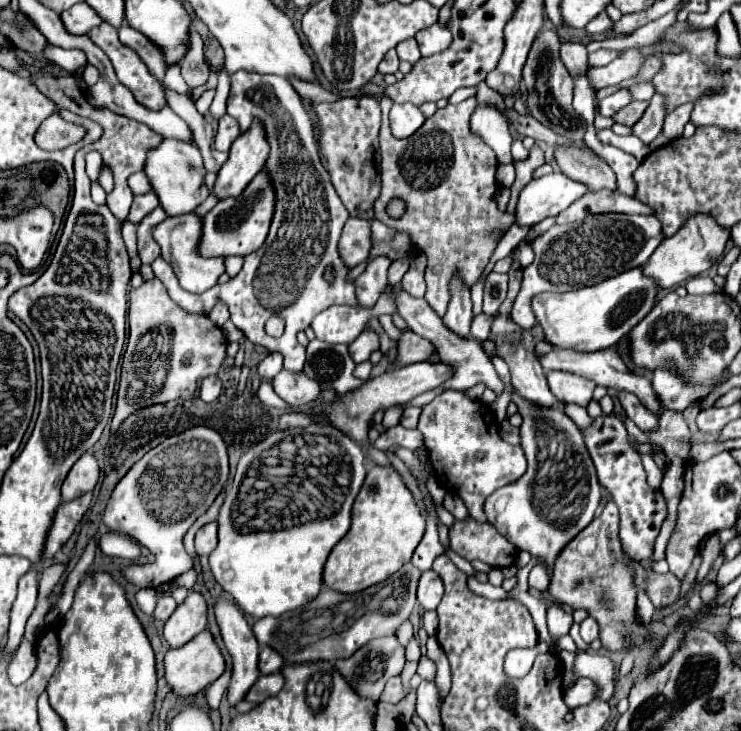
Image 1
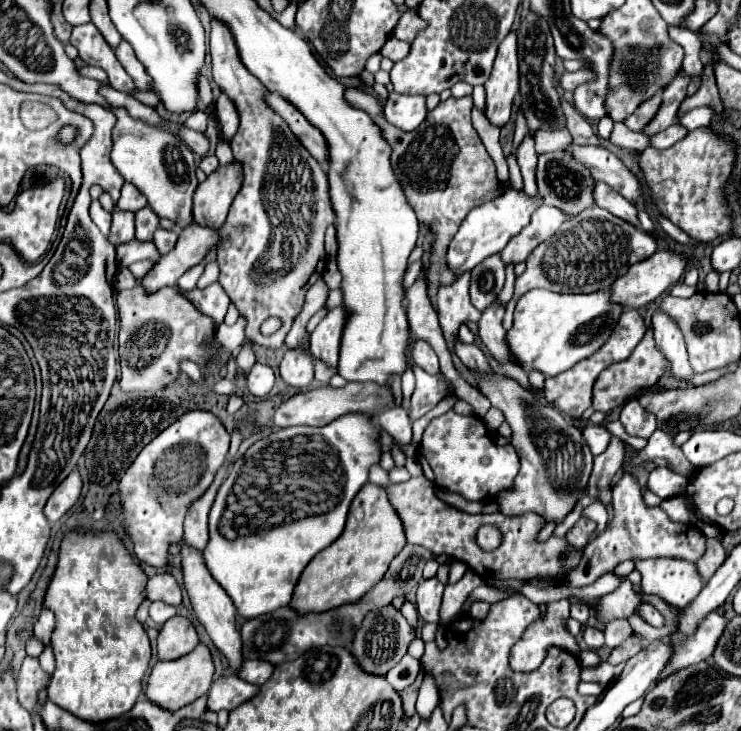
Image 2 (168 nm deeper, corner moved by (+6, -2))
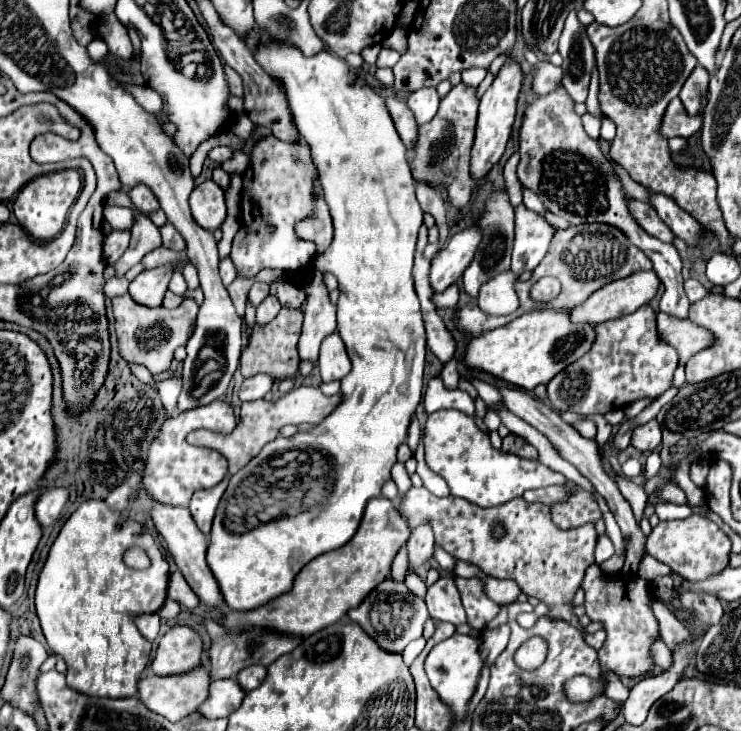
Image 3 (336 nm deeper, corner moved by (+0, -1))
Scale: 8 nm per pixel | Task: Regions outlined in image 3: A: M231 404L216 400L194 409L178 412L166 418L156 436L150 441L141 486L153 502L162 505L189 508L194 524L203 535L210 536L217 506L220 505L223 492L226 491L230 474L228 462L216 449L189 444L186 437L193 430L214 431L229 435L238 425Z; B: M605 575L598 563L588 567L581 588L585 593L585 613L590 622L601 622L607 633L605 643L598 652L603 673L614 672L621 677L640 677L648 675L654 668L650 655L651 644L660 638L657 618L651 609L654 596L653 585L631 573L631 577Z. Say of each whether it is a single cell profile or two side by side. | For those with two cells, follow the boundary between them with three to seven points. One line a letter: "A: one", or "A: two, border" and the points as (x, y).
A: two, border (227, 473), (217, 484), (209, 488), (199, 489), (189, 499), (188, 507)
B: one

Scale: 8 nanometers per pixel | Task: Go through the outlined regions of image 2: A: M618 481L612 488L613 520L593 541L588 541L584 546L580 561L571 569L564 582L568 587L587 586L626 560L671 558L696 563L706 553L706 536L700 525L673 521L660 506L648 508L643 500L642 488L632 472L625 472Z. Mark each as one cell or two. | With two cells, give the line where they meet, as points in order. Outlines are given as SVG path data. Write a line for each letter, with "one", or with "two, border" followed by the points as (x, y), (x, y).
A: one

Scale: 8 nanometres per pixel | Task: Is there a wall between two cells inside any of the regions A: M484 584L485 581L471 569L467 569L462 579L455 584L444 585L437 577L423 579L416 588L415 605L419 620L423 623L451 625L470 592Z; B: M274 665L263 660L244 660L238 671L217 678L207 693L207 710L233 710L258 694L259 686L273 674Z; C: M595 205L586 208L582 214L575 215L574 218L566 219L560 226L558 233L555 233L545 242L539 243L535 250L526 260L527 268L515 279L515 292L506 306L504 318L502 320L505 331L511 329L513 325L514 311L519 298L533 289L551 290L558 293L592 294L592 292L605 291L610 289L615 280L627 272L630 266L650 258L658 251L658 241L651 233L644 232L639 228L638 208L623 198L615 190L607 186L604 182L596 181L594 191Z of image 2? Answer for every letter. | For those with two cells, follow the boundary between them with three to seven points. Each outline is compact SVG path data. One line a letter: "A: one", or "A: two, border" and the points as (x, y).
A: two, border (444, 585), (439, 608), (440, 618), (443, 622)
B: two, border (235, 672), (242, 679), (254, 683), (258, 687)
C: two, border (595, 205), (607, 209), (614, 215), (638, 227)

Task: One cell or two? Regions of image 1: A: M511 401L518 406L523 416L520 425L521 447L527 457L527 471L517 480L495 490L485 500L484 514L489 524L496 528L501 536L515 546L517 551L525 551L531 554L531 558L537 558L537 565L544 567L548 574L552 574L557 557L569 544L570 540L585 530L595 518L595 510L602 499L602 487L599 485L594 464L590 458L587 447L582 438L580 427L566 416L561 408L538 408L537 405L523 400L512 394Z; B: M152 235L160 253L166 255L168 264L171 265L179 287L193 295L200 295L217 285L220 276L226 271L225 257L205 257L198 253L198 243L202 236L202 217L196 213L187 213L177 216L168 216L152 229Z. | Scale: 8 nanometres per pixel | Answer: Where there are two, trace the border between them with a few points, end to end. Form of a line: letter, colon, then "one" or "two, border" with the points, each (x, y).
A: one
B: one

